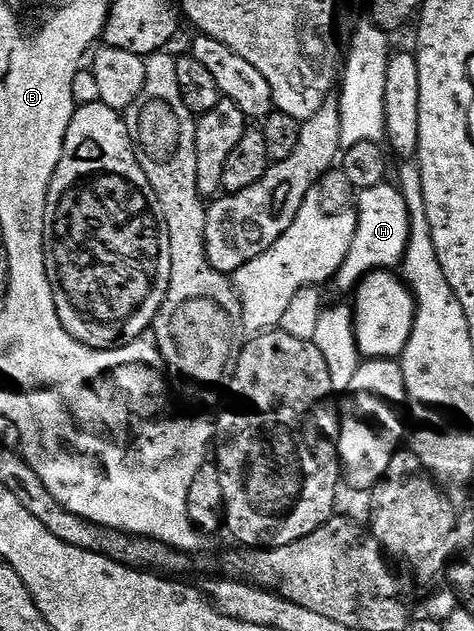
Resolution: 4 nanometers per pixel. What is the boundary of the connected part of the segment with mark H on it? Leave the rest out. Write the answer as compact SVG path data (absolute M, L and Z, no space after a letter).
M385 182L379 187L362 189L355 199L357 227L351 250L343 266L333 276L331 288L339 295L352 294L362 278L375 270L396 270L405 257L410 239L410 212L398 186Z

